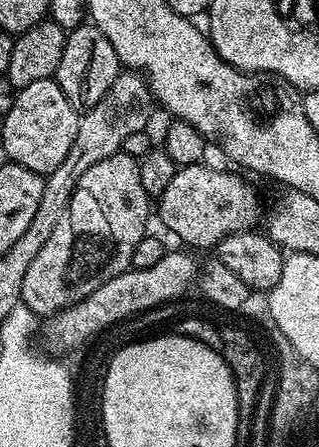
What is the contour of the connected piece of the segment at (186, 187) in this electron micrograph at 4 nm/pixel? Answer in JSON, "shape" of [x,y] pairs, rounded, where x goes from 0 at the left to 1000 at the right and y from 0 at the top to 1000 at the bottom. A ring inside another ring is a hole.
{"shape":[[[618,365],[583,374],[561,374],[549,383],[539,407],[527,407],[527,421],[492,450],[489,474],[508,481],[508,501],[533,519],[549,519],[564,535],[599,557],[658,555],[668,557],[702,532],[715,532],[743,519],[765,519],[799,508],[812,499],[828,474],[828,456],[809,450],[809,430],[771,403],[743,394],[749,387],[705,385],[696,376],[643,376],[643,365]]]}

